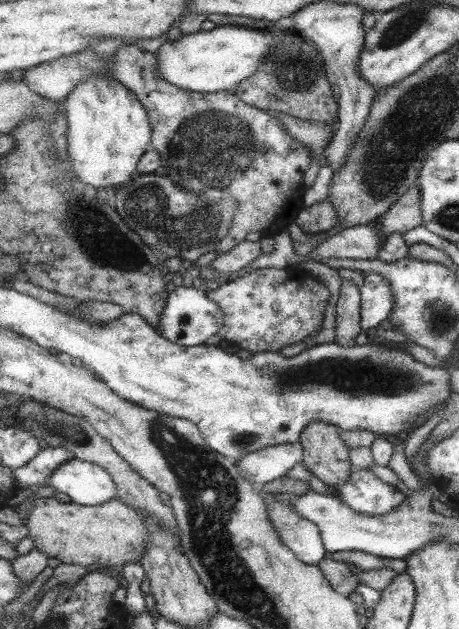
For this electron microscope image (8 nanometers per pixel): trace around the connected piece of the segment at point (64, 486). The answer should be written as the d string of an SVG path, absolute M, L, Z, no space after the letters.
M77 457L55 469L43 485L52 486L83 506L104 505L118 494L118 485L104 466Z

